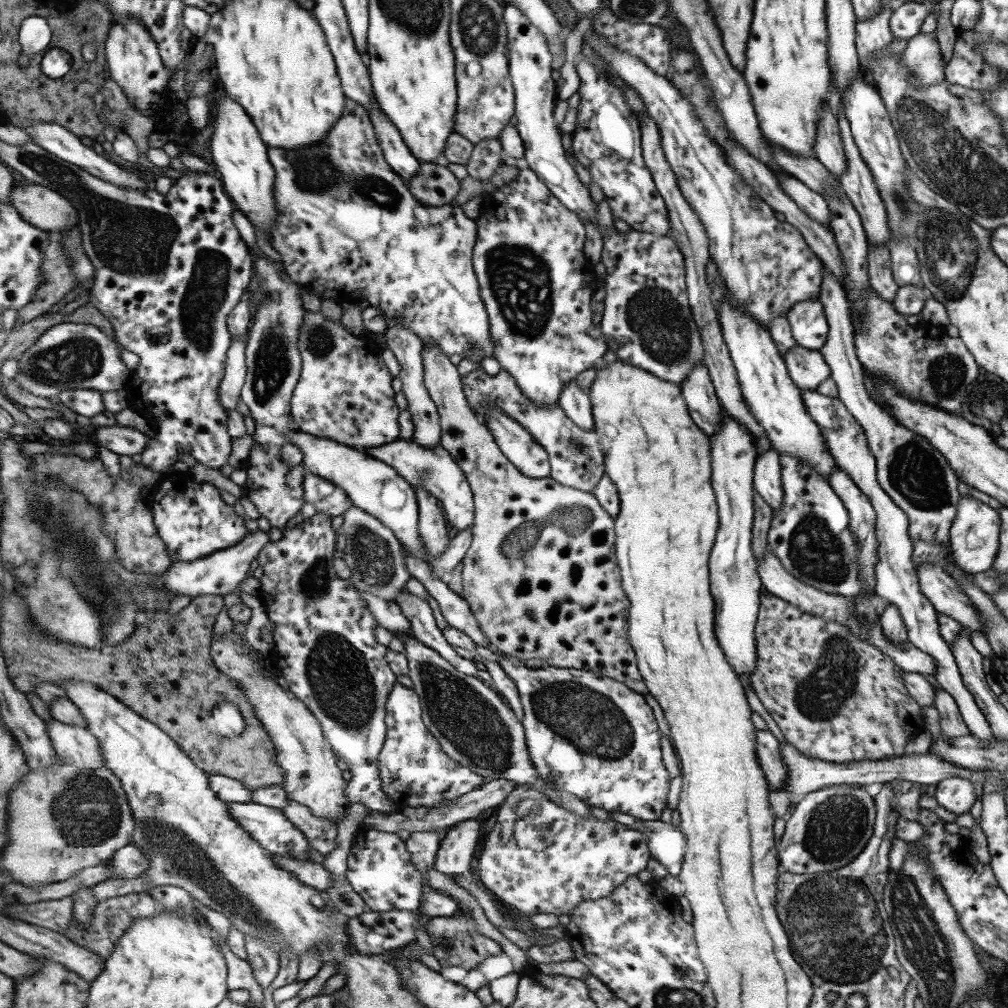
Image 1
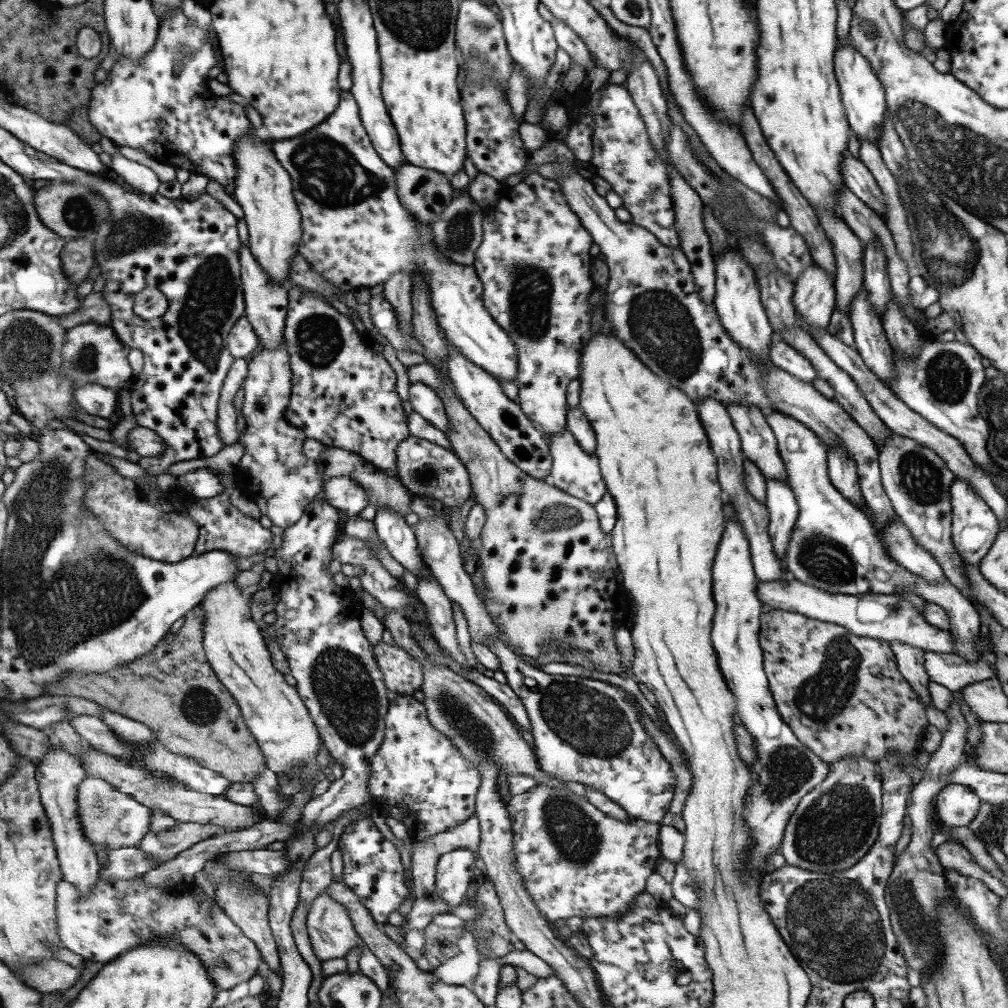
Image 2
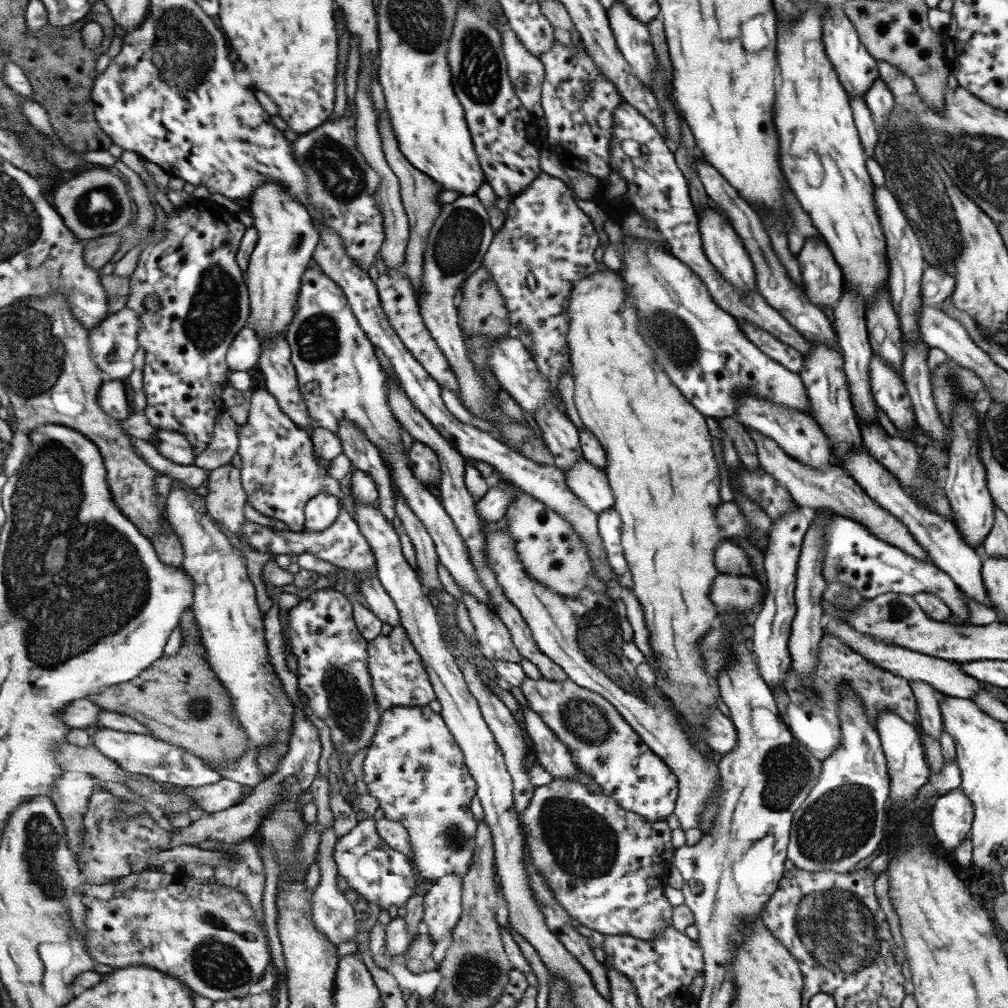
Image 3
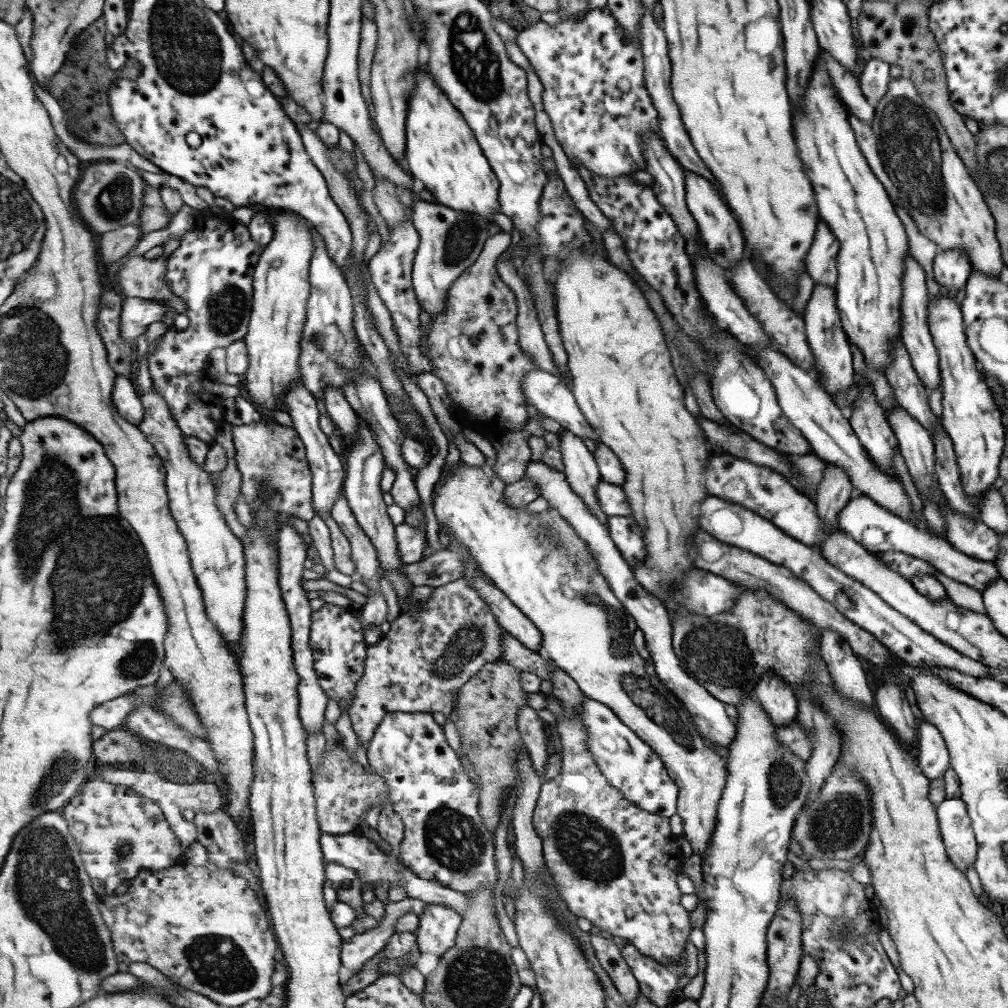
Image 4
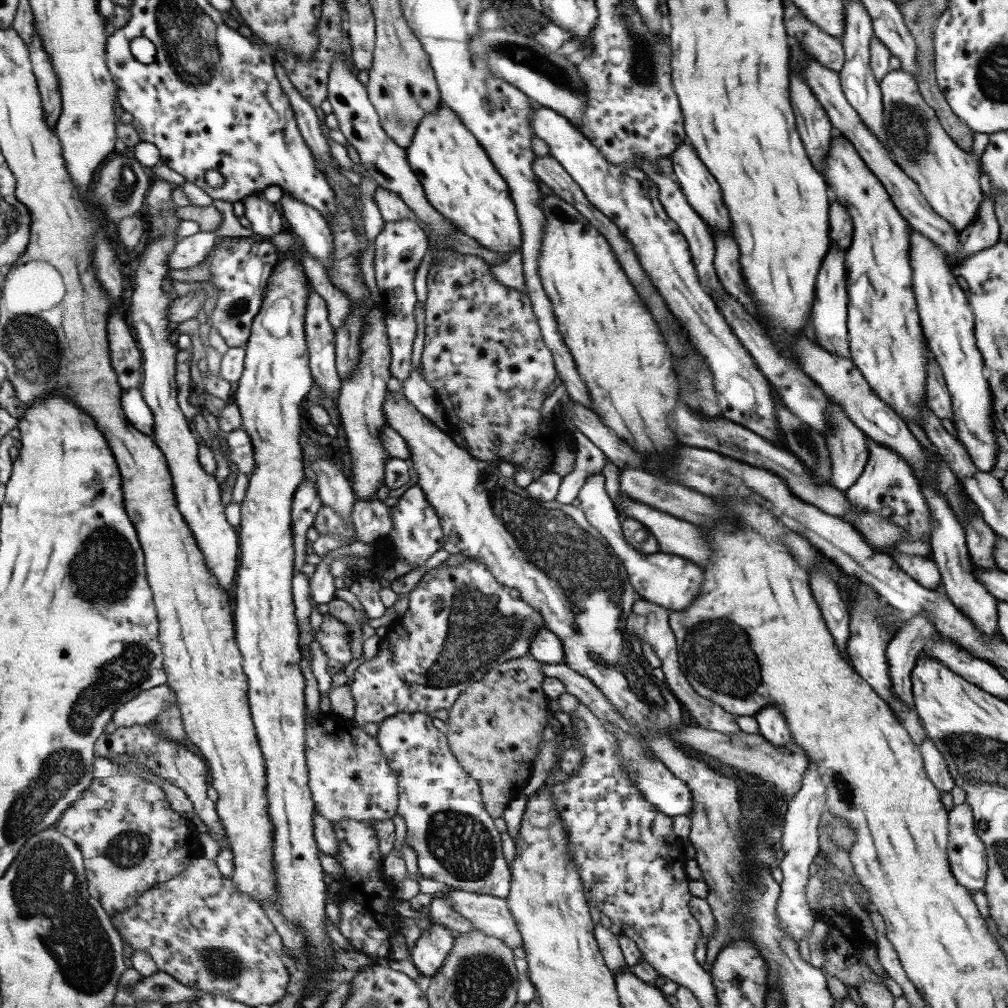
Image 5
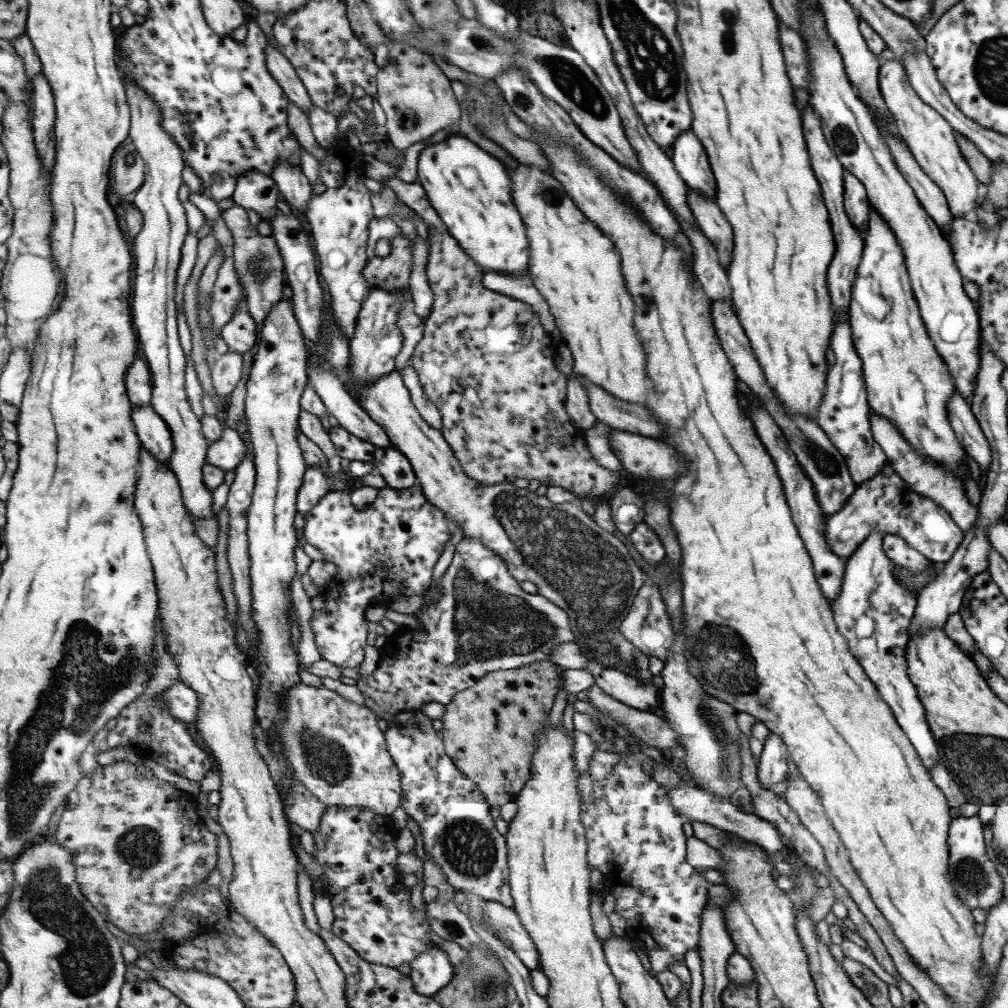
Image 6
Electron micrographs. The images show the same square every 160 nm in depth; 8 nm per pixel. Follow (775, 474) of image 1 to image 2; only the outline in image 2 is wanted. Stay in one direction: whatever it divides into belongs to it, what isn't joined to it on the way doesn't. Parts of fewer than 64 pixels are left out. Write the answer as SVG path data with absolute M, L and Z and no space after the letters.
M766 478L765 507L768 512L768 535L772 549L785 570L785 547L797 516L795 497L783 481Z

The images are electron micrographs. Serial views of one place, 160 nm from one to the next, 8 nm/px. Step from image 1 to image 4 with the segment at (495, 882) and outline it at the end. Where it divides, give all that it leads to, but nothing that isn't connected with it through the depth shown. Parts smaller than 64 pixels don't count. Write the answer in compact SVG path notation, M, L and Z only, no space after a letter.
M555 665L550 672L551 694L555 699L559 700L561 704L562 713L564 717L556 722L556 727L560 736L560 755L561 766L559 774L553 778L545 780L540 786L540 792L536 800L536 805L532 810L532 827L536 832L536 835L542 842L542 857L544 860L544 866L551 874L551 878L554 881L554 888L563 900L568 912L573 914L576 918L583 917L587 919L593 926L597 926L601 931L605 931L616 937L625 939L628 945L633 946L638 953L651 957L654 961L663 964L663 966L679 966L681 968L681 976L685 975L686 965L681 965L682 956L685 955L686 940L689 940L689 932L691 932L691 926L689 924L688 913L681 907L679 902L679 896L681 895L677 885L675 884L675 877L681 872L681 866L683 857L681 851L677 846L677 840L679 835L672 835L669 829L668 818L661 817L657 814L651 814L645 810L641 810L637 806L633 806L632 802L622 797L622 794L613 786L607 784L607 779L599 772L599 769L595 766L594 760L591 758L590 751L586 749L586 730L580 722L580 708L583 706L583 700L585 695L578 689L575 681L559 667Z

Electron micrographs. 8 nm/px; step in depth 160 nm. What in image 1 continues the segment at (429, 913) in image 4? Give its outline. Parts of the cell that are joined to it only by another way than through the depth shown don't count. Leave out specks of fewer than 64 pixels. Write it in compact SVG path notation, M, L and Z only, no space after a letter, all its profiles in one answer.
M470 818L454 824L447 829L448 832L443 833L444 837L441 837L433 866L455 883L453 876L457 877L459 874L469 876L469 862L471 862L471 858L473 858L475 844L478 843L477 834L479 834L479 823L477 818L476 820L474 818Z

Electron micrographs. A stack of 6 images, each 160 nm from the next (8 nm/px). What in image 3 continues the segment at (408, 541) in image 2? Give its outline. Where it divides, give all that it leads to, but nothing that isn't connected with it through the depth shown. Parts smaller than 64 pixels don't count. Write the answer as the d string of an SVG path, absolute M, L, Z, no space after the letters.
M346 418L339 422L337 435L342 447L342 454L349 459L351 465L370 474L371 480L375 480L375 487L379 493L377 508L382 511L382 514L385 514L390 522L393 522L392 518L395 518L396 512L393 507L390 476L383 466L379 450L365 439L365 435L359 427L353 425L351 421L347 421Z

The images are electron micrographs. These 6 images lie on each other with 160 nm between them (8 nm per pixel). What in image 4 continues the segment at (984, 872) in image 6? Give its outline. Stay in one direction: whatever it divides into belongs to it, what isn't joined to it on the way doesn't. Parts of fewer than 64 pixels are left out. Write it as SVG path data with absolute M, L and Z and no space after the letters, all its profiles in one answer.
M954 796L935 804L940 837L949 862L963 874L973 864L977 844L966 812L966 804Z

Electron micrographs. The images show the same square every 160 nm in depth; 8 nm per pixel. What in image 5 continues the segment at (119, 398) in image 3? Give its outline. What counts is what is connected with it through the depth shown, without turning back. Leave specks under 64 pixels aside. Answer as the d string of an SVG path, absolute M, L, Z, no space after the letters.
M139 387L124 390L122 407L126 411L126 417L139 431L147 436L155 436L155 415Z

